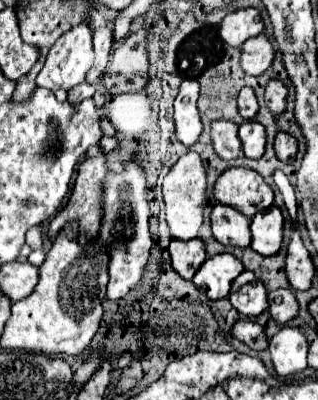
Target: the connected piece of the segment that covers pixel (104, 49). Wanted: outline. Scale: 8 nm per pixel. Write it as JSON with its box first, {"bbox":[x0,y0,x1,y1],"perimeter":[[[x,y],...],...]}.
{"bbox":[86,25,112,85],"perimeter":[[[106,25],[104,27],[96,27],[94,29],[94,53],[96,53],[96,59],[86,75],[86,81],[90,85],[96,85],[108,65],[108,57],[110,57],[110,49],[112,49],[112,29],[108,29]]]}

